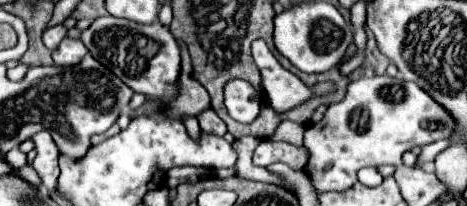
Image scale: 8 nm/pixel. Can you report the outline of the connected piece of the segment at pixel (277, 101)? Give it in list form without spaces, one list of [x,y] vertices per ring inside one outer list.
[[[256,40],[252,44],[252,56],[262,72],[262,88],[266,98],[277,113],[287,112],[294,108],[294,104],[298,106],[314,94],[314,88],[308,88],[300,78],[280,66],[264,40]]]

